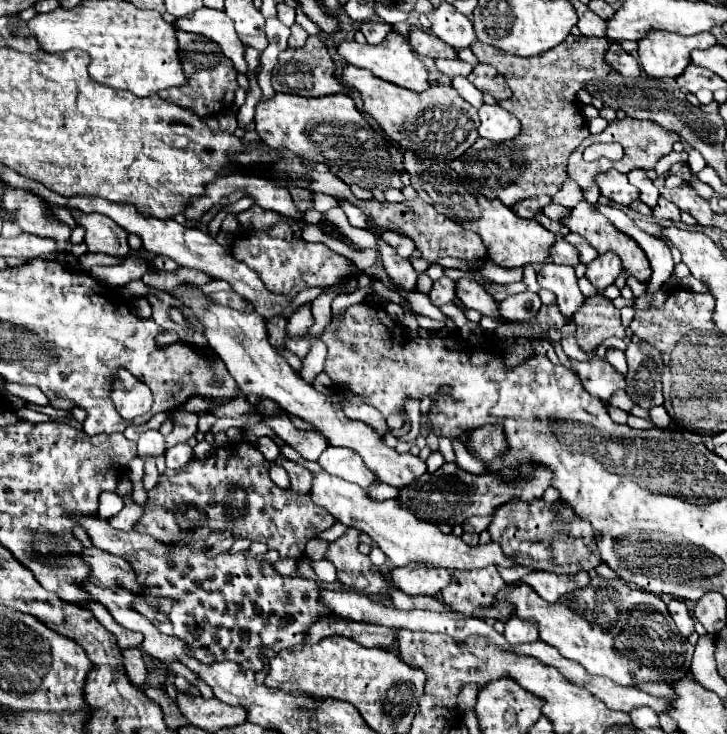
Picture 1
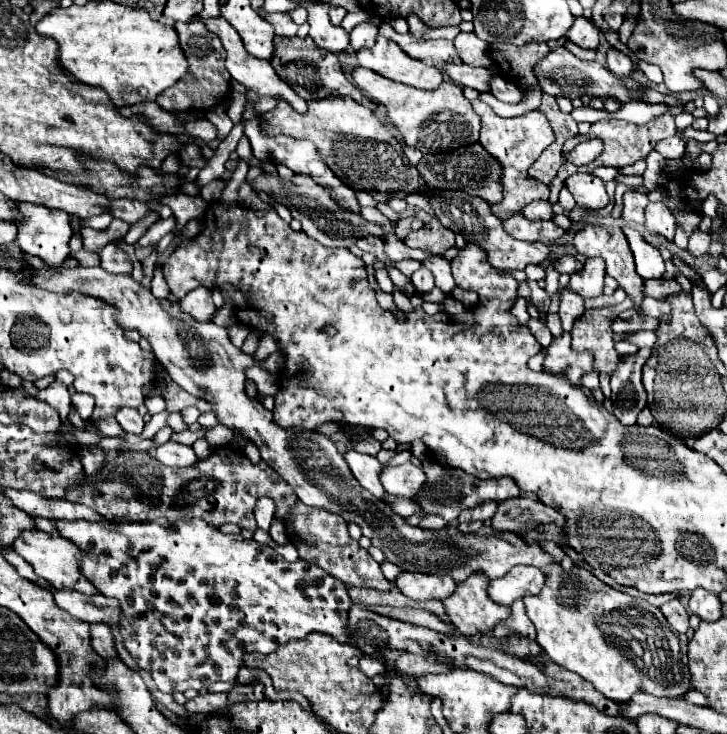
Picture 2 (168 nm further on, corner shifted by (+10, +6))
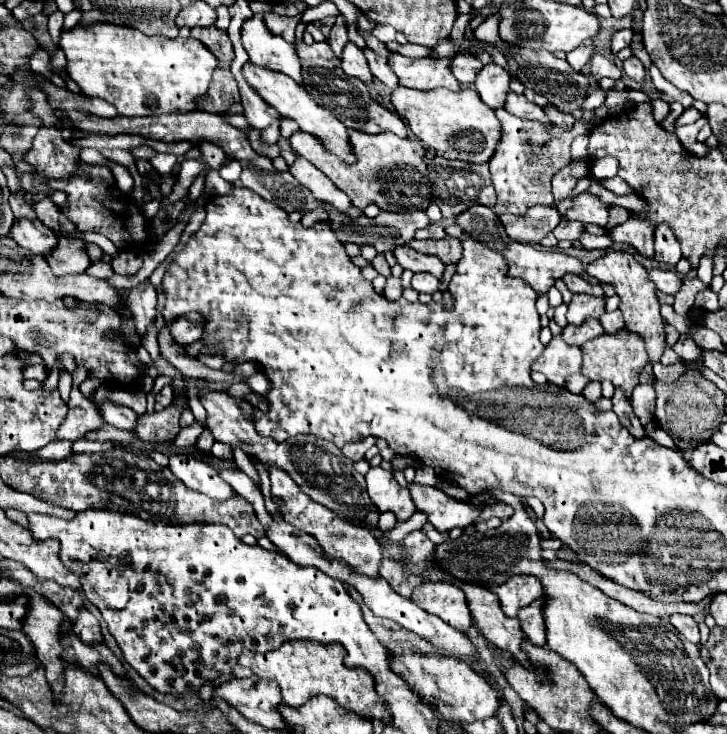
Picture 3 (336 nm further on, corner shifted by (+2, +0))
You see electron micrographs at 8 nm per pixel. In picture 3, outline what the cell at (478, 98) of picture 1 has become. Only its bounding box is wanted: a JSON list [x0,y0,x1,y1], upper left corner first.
[475,61,509,109]

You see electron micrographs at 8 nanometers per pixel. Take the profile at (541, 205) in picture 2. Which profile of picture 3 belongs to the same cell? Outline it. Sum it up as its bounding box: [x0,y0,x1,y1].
[553,219,583,241]

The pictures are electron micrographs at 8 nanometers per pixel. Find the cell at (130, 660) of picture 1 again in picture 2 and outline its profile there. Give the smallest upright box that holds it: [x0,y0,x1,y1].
[91,623,117,657]

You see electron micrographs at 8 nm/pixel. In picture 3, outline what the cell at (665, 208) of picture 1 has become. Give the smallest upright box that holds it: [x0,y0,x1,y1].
[655,225,681,267]

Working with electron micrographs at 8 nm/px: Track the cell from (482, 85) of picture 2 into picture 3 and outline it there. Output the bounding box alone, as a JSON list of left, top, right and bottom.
[505,91,551,125]

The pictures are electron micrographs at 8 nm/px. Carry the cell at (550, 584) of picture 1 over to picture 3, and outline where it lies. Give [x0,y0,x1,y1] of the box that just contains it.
[491,575,543,617]

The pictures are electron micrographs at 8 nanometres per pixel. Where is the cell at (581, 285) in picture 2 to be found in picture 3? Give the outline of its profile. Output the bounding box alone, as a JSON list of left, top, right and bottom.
[567,293,605,323]

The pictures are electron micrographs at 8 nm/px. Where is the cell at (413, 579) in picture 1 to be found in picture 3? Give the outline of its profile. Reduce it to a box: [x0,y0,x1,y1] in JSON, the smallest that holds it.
[411,581,471,631]

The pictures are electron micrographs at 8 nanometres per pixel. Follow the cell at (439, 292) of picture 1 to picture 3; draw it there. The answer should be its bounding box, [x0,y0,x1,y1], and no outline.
[411,273,439,293]

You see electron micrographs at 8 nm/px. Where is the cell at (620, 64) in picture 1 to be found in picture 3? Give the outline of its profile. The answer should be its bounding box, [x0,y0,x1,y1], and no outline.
[623,55,645,83]

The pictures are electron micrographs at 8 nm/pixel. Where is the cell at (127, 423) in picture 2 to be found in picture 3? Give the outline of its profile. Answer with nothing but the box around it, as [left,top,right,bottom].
[97,403,137,429]

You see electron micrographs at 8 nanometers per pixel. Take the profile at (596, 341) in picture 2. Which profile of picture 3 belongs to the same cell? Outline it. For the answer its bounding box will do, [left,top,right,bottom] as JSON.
[583,329,649,397]

